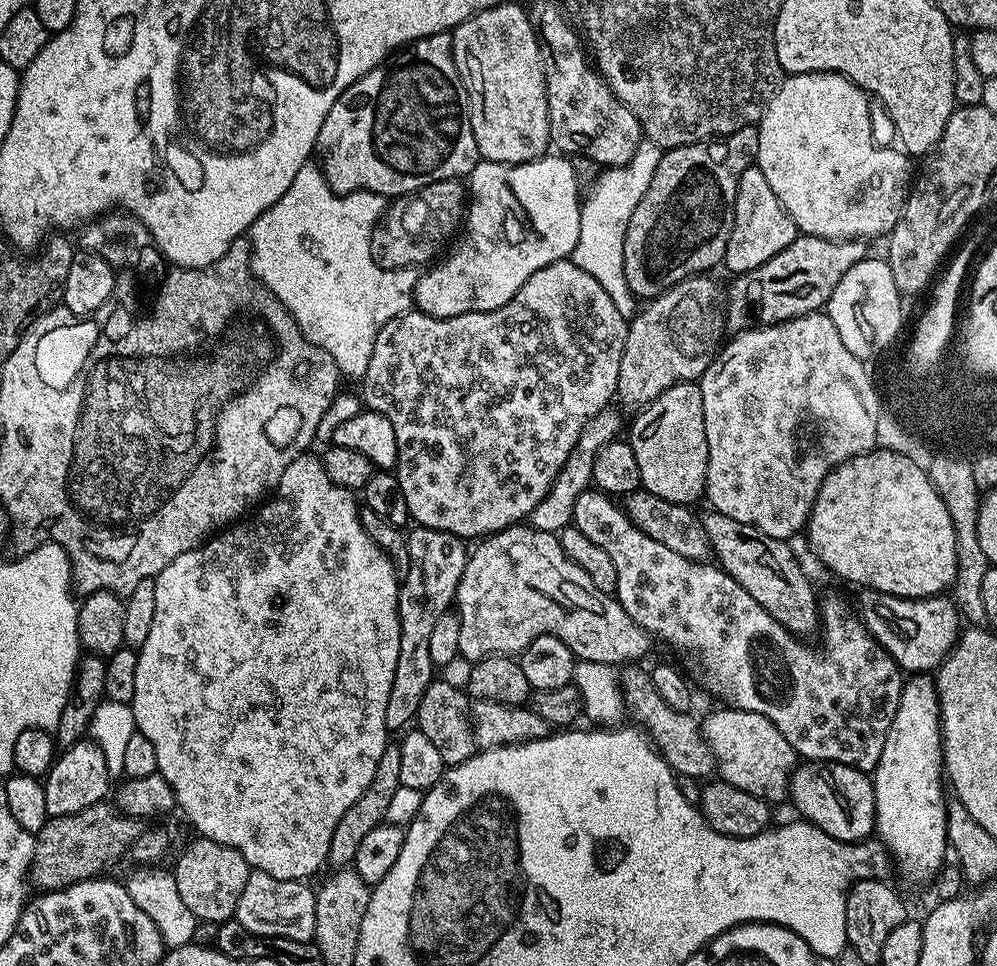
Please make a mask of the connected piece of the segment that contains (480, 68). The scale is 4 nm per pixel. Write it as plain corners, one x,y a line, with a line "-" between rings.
497,2
493,8
487,8
481,12
475,12
468,20
463,20
457,28
451,29
452,36
452,60
456,63
459,74
464,78
470,98
472,113
466,116
467,127
472,130
472,137
476,143
476,152
479,159
484,162
495,162
497,165
515,166
517,164
531,164
539,161
540,156
547,148
550,148
550,137
548,134
548,88
544,84
544,64
540,61
540,42
537,39
537,32
532,28
529,20
529,13
516,4
504,4

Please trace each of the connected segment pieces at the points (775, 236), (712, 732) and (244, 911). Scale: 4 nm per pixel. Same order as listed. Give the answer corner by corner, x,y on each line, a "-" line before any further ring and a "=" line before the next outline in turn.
748,182
741,183
736,199
730,208
732,209
732,224
730,223
728,228
728,241
726,242
725,258
722,264
724,268
728,267
732,274
747,274
753,272
755,268
761,268
763,264
770,262
770,258
777,256
798,235
796,225
788,219
783,208
777,203
776,196
768,187
759,187
755,188
754,185
748,184
=
720,706
700,722
702,737
707,742
719,779
761,798
786,794
789,774
797,763
798,756
778,727
770,719
749,708
739,709
=
249,875
238,898
235,923
253,937
272,936
268,938
307,945
316,935
316,892
308,886
304,882
269,882
263,875

